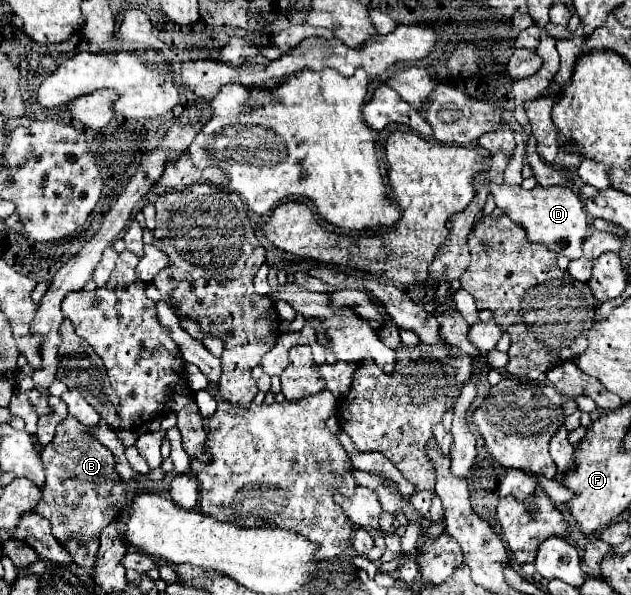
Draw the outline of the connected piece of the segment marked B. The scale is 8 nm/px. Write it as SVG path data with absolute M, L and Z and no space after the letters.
M68 416L56 426L56 436L44 446L40 458L44 462L46 484L36 512L50 520L52 534L70 552L72 560L92 572L92 560L100 544L100 532L126 504L122 478L114 470L114 456L88 432L88 428Z

